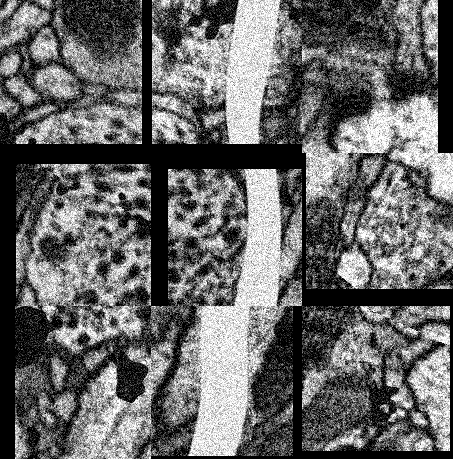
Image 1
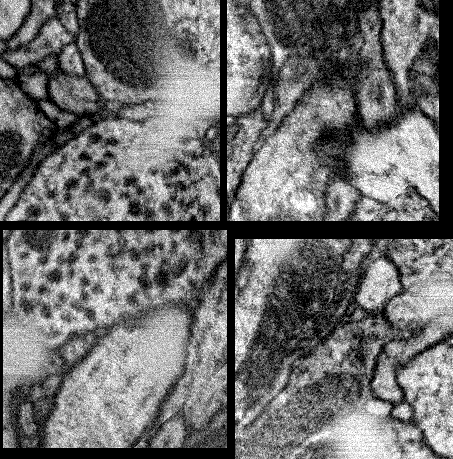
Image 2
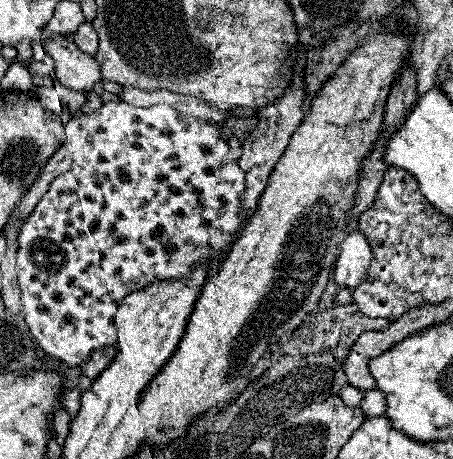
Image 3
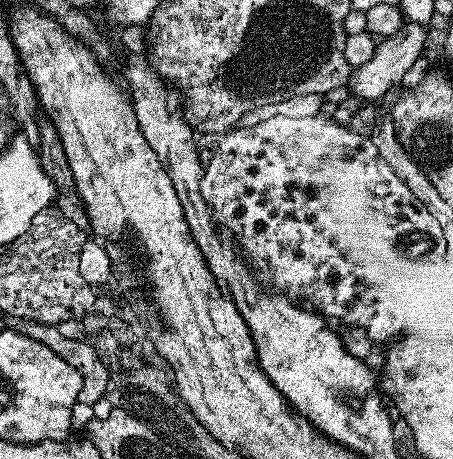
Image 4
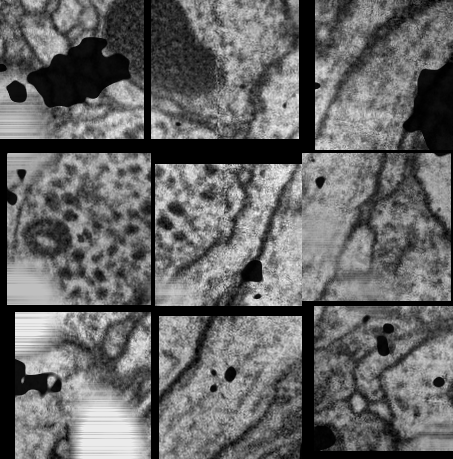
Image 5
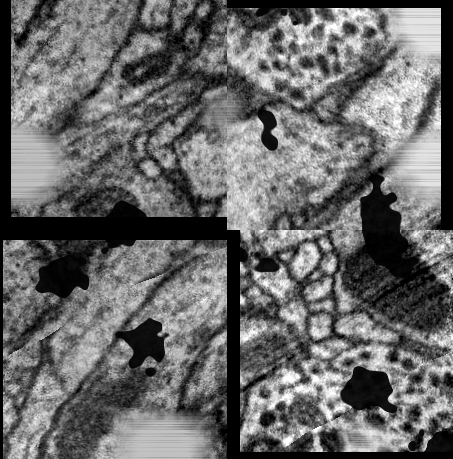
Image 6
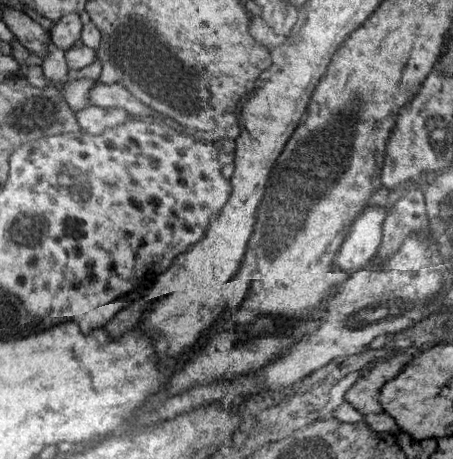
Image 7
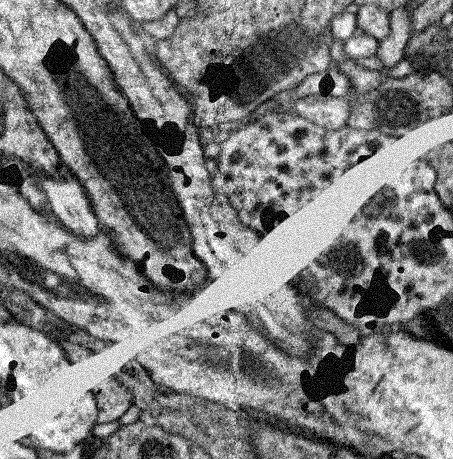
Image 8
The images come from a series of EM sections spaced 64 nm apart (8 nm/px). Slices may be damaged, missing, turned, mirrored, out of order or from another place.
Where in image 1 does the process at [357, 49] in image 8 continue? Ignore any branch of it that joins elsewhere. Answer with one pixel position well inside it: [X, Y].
[46, 47]

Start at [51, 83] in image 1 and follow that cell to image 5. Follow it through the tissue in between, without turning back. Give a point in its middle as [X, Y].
[51, 47]

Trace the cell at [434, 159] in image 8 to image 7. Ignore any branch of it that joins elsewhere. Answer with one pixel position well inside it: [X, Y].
[18, 114]

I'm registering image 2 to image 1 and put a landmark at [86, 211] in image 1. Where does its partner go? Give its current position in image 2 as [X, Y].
[63, 196]

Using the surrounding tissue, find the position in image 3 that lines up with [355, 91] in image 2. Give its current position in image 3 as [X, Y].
[384, 72]

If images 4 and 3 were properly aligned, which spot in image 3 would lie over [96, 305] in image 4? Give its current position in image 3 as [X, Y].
[350, 297]

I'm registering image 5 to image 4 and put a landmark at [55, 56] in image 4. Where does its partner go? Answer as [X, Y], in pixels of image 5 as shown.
[401, 65]

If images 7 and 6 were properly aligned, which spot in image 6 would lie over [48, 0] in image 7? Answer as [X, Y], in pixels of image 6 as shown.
[283, 230]

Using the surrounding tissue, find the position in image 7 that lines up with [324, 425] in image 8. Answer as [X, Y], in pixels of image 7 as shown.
[140, 417]

